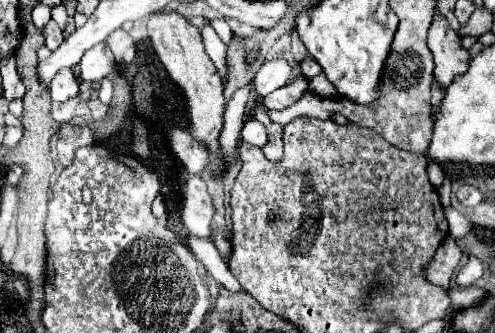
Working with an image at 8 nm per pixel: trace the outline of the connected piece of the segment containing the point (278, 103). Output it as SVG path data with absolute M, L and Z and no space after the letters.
M302 75L296 77L292 83L288 83L286 87L280 87L278 91L274 91L268 99L264 99L262 103L268 107L268 109L276 109L276 111L282 111L290 105L294 105L304 93L308 91L308 79L304 79Z

